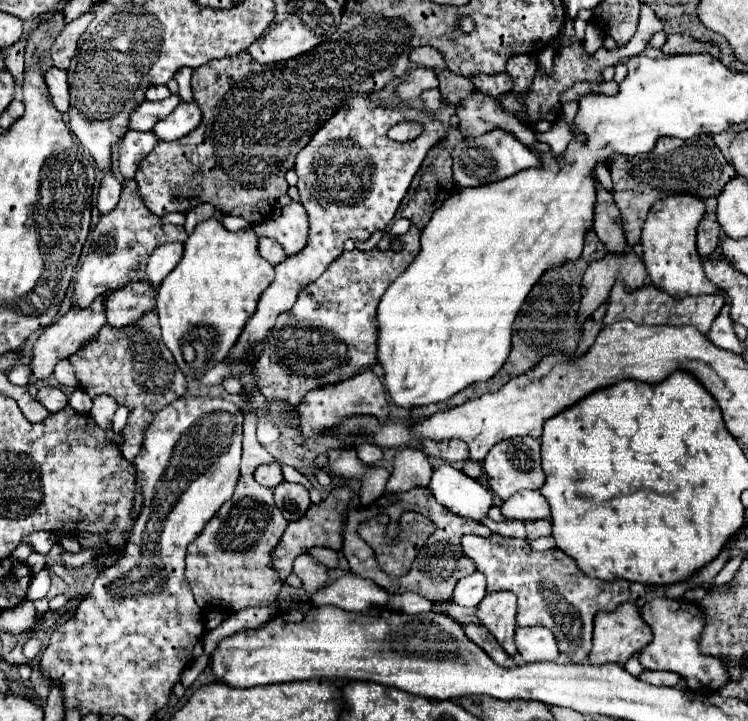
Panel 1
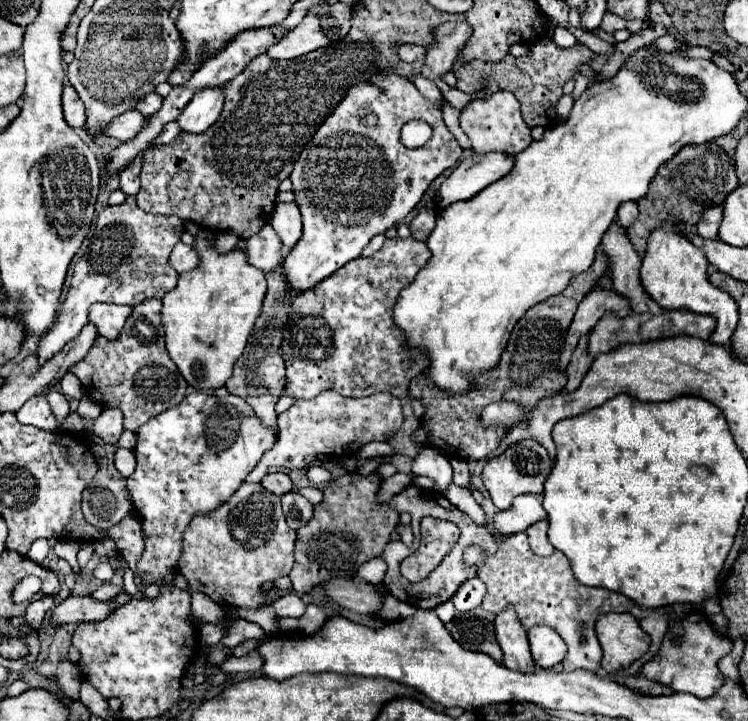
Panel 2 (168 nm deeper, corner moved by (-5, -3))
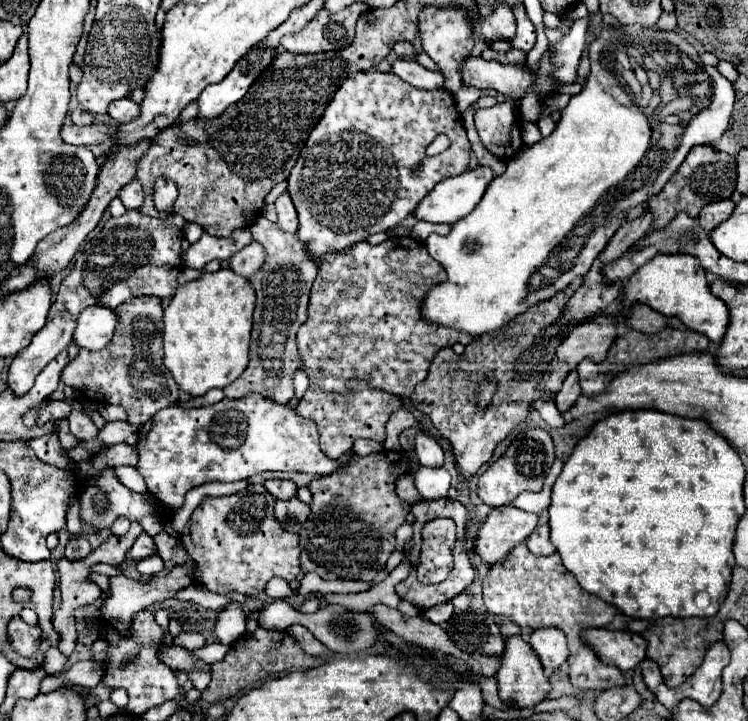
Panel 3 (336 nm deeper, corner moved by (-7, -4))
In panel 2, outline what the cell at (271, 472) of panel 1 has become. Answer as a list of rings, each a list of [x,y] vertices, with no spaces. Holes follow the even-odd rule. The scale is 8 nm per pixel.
[[[278,471],[278,473],[268,473],[262,481],[262,487],[268,489],[270,493],[276,493],[276,495],[284,495],[288,491],[292,491],[292,481],[286,473]]]

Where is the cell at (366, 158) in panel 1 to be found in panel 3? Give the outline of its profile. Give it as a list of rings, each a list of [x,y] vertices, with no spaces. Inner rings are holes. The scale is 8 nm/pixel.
[[[370,70],[348,76],[328,102],[328,108],[310,132],[300,158],[288,176],[288,194],[292,196],[300,220],[296,234],[316,260],[322,260],[328,252],[352,248],[352,244],[368,240],[374,232],[386,232],[396,224],[402,224],[440,180],[466,172],[468,162],[470,142],[464,124],[460,122],[460,114],[456,112],[456,98],[452,92],[444,88],[412,88],[392,72],[384,74]],[[438,134],[450,138],[450,148],[438,156],[426,158],[426,148]],[[416,164],[422,164],[418,174],[414,174]]]

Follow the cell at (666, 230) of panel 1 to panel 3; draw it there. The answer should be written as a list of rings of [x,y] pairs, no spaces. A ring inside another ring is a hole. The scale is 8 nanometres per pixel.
[[[658,256],[638,268],[620,290],[620,314],[630,310],[634,304],[646,304],[664,316],[676,316],[686,324],[686,328],[704,334],[714,344],[720,344],[720,336],[724,336],[724,328],[728,328],[728,310],[722,300],[712,296],[706,272],[694,256]]]

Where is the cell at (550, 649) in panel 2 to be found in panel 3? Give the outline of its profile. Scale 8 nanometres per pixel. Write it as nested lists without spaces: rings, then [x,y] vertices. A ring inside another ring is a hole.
[[[538,628],[530,634],[528,644],[546,670],[556,670],[568,660],[566,636],[560,628]]]

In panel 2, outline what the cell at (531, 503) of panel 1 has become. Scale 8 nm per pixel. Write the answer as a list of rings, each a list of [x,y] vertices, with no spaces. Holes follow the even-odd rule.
[[[518,495],[510,509],[498,511],[494,517],[494,533],[510,535],[526,531],[530,525],[546,519],[542,501],[536,495]]]

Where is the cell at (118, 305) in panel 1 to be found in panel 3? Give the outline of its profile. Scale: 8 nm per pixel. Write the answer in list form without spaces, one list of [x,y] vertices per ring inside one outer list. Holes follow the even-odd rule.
[[[104,306],[86,308],[78,320],[74,330],[74,342],[86,350],[102,350],[112,338],[116,326],[116,314]]]

